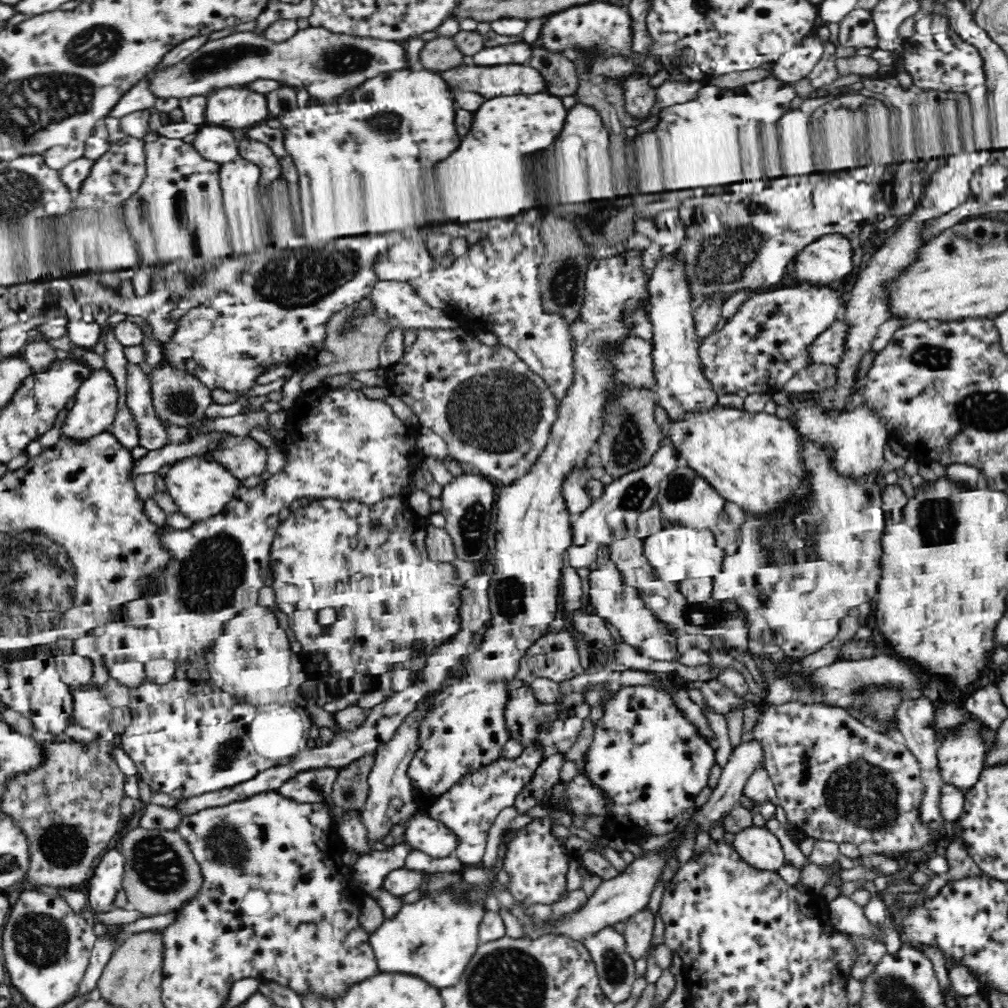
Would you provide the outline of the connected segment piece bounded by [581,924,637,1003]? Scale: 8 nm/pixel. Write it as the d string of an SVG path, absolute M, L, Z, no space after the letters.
M614 924L581 940L600 976L603 993L614 1002L626 1000L636 981L636 959L628 952L626 937Z

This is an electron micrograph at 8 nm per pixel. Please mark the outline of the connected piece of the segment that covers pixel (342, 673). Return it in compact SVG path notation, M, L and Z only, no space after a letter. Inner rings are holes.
M401 494L373 506L359 504L356 501L342 502L334 499L312 501L307 506L300 507L291 512L288 518L279 524L269 558L270 570L273 572L272 586L275 590L275 603L282 612L288 614L288 618L290 618L289 628L293 630L296 638L298 638L298 642L302 644L302 650L304 650L302 660L306 664L305 672L309 678L314 678L318 681L323 680L329 694L346 695L350 691L348 680L352 680L354 676L371 677L384 674L390 666L399 667L403 662L414 660L420 652L424 652L424 654L431 657L438 649L441 649L441 646L452 643L451 640L454 637L461 635L463 631L461 610L464 604L463 590L465 589L465 583L460 580L457 576L457 570L450 563L433 561L429 558L424 542L425 527L426 523L424 519L412 510L408 500L405 500ZM326 604L334 604L334 606L342 604L342 620L338 620L330 628L322 628L318 624L318 610L326 608ZM414 642L419 644L417 650L414 650L412 647Z

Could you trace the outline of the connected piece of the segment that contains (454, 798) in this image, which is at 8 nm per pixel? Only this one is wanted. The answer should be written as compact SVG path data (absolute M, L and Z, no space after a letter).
M528 748L514 759L499 756L476 771L465 773L463 778L442 792L435 802L428 806L429 815L442 821L453 832L453 836L456 836L454 851L463 866L474 866L481 862L490 826L504 808L514 804L516 794L532 779L541 762L537 748Z

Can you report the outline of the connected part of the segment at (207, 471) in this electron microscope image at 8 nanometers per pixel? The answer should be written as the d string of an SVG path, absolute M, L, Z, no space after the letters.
M194 457L173 464L164 477L167 493L177 502L183 515L192 521L202 522L226 510L242 486L242 480L234 476L216 460Z

